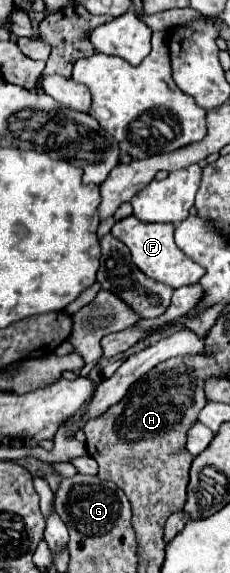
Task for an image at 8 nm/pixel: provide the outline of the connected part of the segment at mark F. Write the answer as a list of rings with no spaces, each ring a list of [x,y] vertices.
[[[127,216],[113,224],[111,234],[119,238],[131,252],[131,258],[135,266],[149,278],[163,282],[171,288],[181,288],[187,284],[197,284],[197,280],[203,276],[203,268],[195,264],[191,258],[181,254],[173,240],[173,226],[171,224],[143,224],[135,216]]]

